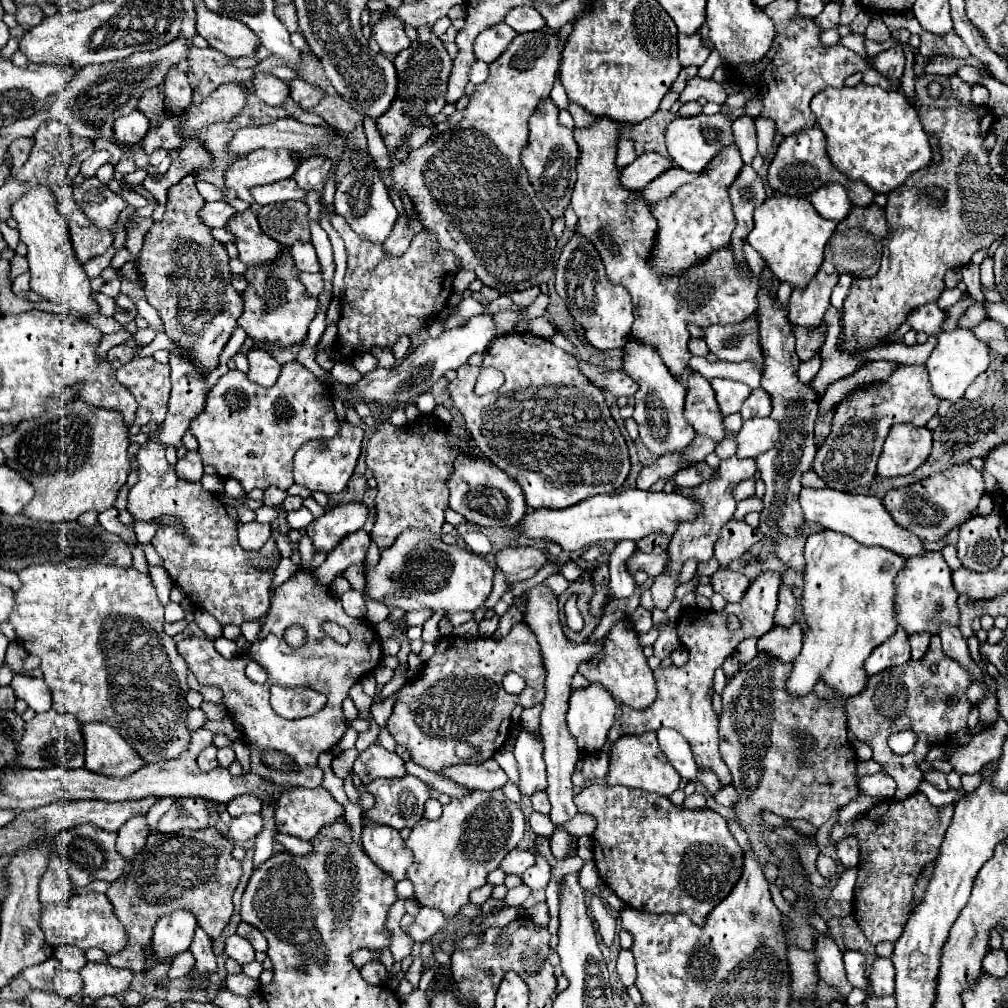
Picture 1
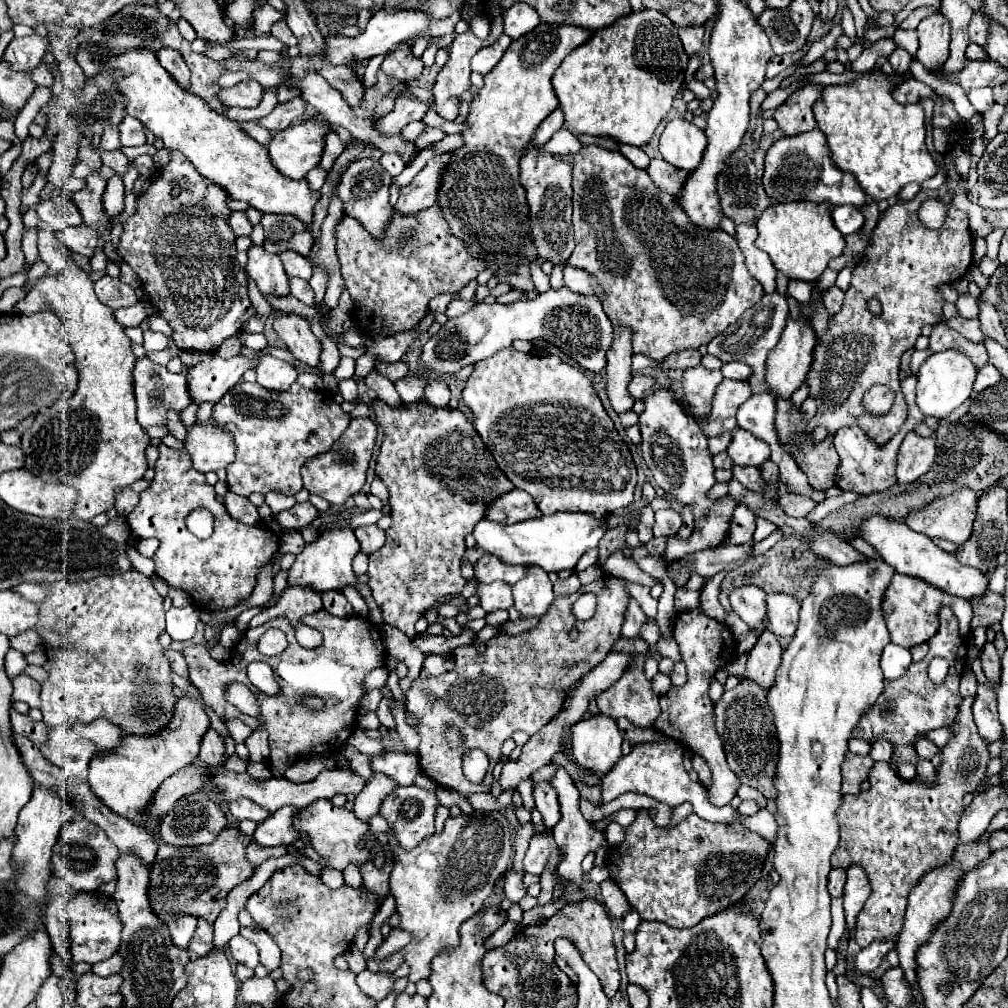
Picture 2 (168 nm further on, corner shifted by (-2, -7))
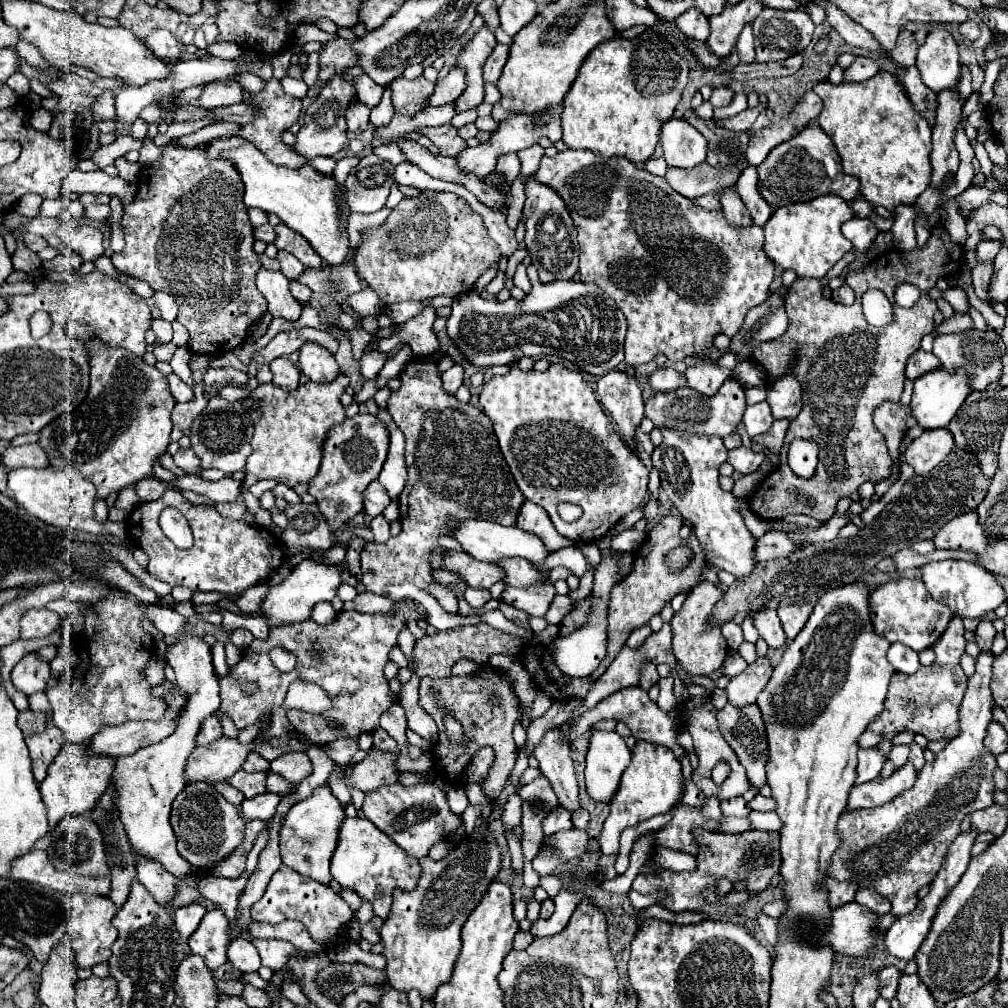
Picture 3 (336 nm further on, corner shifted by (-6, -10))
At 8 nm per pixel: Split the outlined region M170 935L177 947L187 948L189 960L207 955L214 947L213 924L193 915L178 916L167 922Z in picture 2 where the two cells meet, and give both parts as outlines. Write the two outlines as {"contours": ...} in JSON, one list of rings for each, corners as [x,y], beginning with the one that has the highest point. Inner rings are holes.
{"contours":[[[[193,915],[178,916],[178,919],[167,922],[167,926],[177,947],[188,948],[188,943],[196,932],[197,918]]],[[[197,918],[196,932],[188,943],[189,960],[196,960],[198,957],[207,955],[214,947],[214,928],[213,924],[206,919]]]]}

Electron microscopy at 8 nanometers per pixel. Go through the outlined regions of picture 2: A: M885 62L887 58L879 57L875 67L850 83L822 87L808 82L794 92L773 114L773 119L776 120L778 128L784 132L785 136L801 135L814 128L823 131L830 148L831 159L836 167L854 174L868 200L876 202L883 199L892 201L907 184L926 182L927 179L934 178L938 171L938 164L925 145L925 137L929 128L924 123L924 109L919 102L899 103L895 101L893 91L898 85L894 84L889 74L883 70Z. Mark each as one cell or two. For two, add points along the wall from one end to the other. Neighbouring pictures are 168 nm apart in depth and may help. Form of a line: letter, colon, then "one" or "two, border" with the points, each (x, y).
A: two, border (823, 87), (812, 106), (812, 114), (817, 127)

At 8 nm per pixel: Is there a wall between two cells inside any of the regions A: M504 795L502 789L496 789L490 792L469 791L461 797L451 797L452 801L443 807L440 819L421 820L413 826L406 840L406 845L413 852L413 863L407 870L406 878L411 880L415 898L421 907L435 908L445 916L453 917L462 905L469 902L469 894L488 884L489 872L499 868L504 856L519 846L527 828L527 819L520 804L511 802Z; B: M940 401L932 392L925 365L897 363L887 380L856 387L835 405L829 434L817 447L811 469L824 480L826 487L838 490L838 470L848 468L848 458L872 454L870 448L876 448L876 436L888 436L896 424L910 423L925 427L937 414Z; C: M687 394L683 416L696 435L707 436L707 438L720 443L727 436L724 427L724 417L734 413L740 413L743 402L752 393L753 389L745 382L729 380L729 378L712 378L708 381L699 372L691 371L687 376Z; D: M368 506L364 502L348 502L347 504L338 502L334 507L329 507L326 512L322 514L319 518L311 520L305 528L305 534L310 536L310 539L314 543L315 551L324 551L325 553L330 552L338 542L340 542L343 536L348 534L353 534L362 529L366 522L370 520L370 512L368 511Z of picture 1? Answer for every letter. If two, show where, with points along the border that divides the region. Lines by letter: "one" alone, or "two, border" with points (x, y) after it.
A: one
B: one
C: two, border (710, 381), (709, 384), (713, 389), (718, 407), (724, 416)
D: one

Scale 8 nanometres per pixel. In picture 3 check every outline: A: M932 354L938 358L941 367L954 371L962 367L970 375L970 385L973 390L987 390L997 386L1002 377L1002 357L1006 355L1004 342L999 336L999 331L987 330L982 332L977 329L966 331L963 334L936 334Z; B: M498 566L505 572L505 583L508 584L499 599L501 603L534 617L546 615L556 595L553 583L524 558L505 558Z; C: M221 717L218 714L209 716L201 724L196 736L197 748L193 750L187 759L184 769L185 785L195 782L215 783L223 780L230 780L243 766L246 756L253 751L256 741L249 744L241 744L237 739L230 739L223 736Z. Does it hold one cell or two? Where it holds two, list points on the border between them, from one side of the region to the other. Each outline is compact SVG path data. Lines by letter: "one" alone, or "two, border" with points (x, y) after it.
A: one
B: two, border (546, 581), (544, 580), (525, 588), (514, 583), (508, 584)
C: two, border (223, 737), (212, 741), (208, 745), (197, 746)

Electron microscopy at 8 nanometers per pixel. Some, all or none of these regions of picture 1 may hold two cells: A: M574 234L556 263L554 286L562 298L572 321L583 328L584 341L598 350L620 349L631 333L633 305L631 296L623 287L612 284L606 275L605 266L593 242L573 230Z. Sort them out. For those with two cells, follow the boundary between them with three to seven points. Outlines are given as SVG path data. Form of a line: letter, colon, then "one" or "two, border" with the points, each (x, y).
A: one

